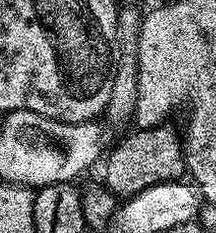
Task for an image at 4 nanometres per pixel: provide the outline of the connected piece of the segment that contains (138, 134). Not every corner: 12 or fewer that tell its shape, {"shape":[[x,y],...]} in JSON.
{"shape":[[170,124],[135,129],[109,151],[104,185],[144,192],[187,173]]}

